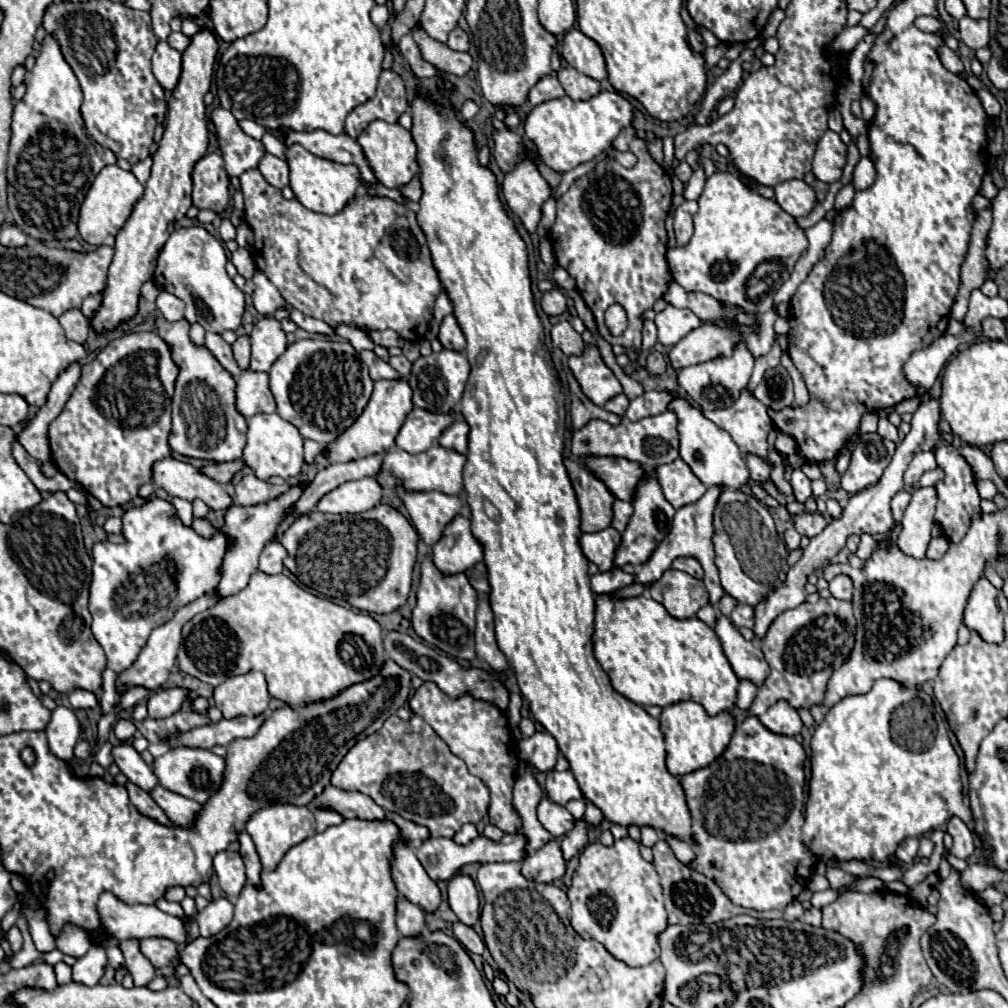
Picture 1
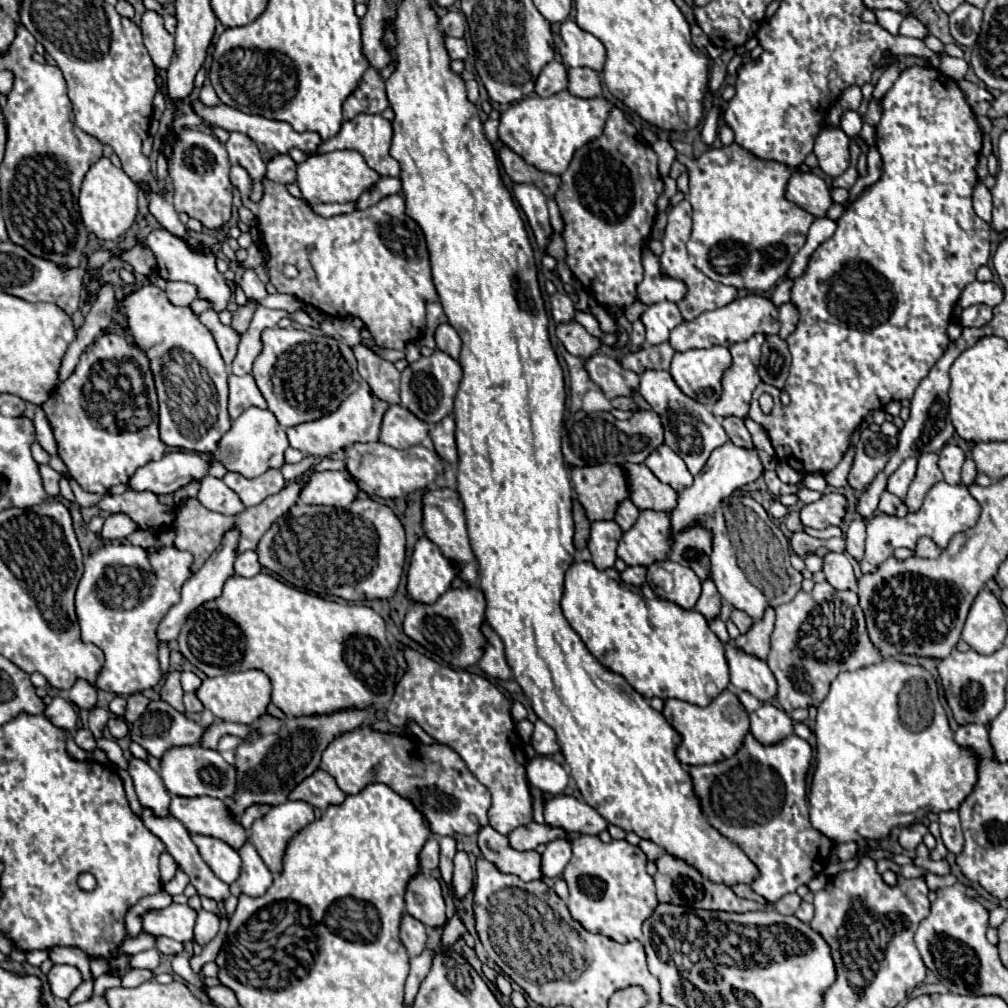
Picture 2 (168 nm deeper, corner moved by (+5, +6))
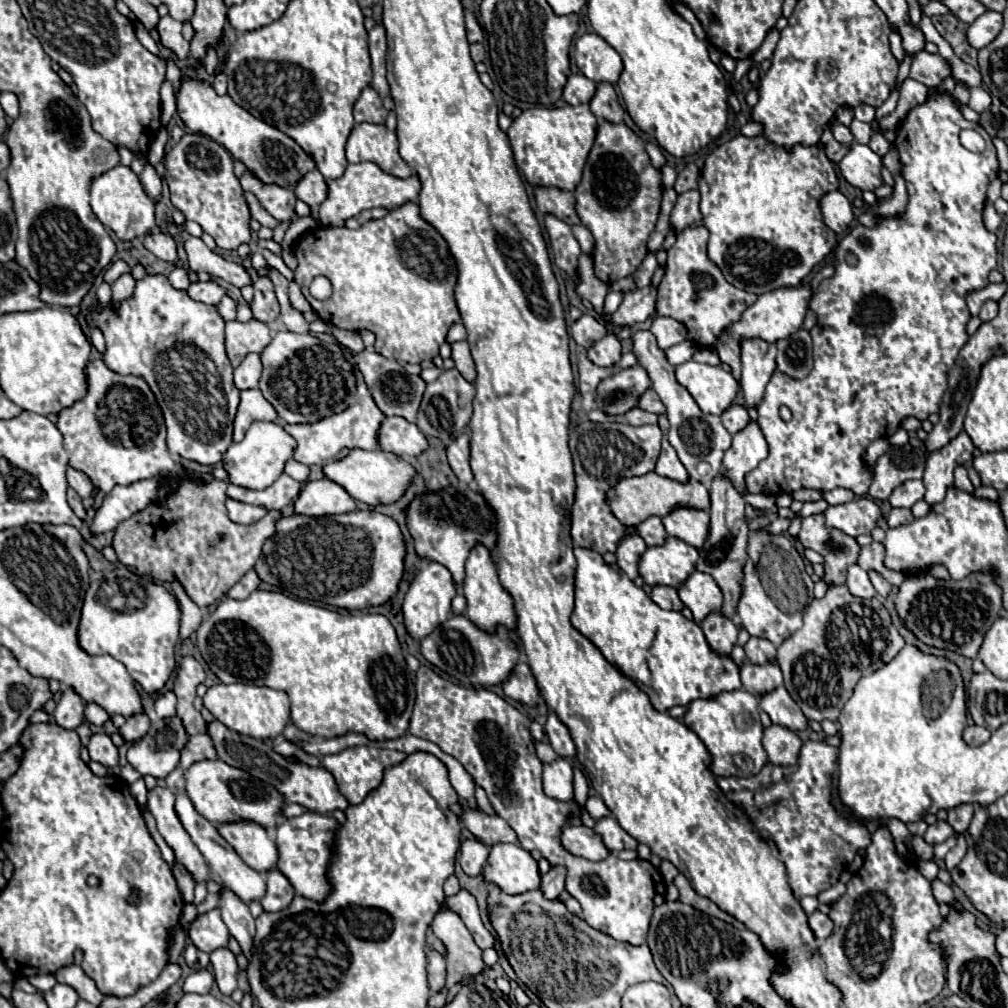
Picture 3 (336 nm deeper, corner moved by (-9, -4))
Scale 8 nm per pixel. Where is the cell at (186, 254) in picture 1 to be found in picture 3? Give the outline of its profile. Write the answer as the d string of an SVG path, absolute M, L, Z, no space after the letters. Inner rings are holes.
M147 233L143 237L143 245L145 249L149 249L153 255L157 255L159 259L165 259L169 263L177 263L177 243L171 235L165 233Z

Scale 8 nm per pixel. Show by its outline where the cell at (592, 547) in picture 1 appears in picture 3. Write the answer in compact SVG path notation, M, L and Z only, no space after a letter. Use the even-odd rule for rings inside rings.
M631 535L631 537L625 537L619 545L619 549L615 551L617 565L623 569L623 573L629 579L635 579L639 575L639 571L637 571L639 559L645 553L645 549L647 549L647 543L639 535Z

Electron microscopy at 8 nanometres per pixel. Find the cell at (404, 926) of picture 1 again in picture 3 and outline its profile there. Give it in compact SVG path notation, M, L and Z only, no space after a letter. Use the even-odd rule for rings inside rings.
M437 951L429 953L427 973L429 973L429 987L431 987L431 991L433 993L441 991L445 987L445 959Z

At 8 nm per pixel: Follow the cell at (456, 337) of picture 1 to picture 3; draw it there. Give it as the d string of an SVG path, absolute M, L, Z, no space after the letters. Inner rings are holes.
M459 341L459 343L453 343L451 345L453 349L453 361L455 361L455 367L457 371L469 381L473 383L475 377L477 377L477 371L475 371L475 363L473 363L473 357L471 357L471 349L469 349L469 343L467 341Z

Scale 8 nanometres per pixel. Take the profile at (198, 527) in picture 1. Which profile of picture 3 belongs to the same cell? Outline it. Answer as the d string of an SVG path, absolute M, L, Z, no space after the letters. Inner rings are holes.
M181 477L163 501L155 499L115 529L113 549L119 563L135 567L139 575L157 581L171 583L177 579L187 597L201 609L221 601L221 597L253 569L263 541L275 533L275 521L281 517L279 511L269 511L267 517L251 525L233 523L225 507L225 489L227 483L219 479L205 483L197 477ZM151 519L155 519L153 529Z

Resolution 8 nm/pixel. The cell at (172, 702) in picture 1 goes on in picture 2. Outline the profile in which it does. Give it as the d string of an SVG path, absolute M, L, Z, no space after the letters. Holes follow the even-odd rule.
M133 693L127 697L127 713L125 713L125 721L127 723L135 723L147 709L149 699L143 693Z

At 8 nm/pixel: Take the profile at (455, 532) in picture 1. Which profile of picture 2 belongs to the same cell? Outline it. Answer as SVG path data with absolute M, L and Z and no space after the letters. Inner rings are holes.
M423 537L417 541L413 551L407 575L407 593L413 601L433 603L433 599L451 587L457 573L459 567L449 561L433 541Z

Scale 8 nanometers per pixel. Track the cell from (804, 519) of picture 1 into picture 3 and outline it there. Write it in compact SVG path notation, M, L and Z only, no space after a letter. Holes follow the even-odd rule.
M857 497L849 503L829 507L825 511L827 527L835 527L845 531L851 537L871 533L881 515L879 505L869 497Z

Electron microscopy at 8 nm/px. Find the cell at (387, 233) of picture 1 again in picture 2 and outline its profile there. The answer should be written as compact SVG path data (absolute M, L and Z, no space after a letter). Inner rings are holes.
M241 165L231 167L231 183L239 189L243 205L257 217L257 225L263 233L263 251L267 253L269 279L279 293L295 295L297 299L313 305L329 317L359 317L365 327L373 333L379 347L403 349L407 341L415 341L425 331L425 305L437 301L437 291L431 281L429 253L425 247L425 237L419 225L405 213L405 201L401 195L389 195L377 205L363 211L353 211L339 217L319 217L305 199L297 199L287 193L285 185L263 179L261 201L251 201L253 181ZM285 265L295 265L299 277L289 279L283 275Z

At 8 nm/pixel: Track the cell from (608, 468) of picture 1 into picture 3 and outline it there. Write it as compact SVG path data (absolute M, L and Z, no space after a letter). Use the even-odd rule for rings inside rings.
M681 507L663 517L663 525L671 537L701 549L709 535L709 513Z

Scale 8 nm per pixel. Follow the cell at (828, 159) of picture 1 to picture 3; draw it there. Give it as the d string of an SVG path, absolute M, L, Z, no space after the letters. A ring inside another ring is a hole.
M857 143L849 147L849 153L839 163L841 175L853 187L859 187L863 191L875 191L879 185L883 185L881 167L883 167L881 157L873 153L867 145Z

